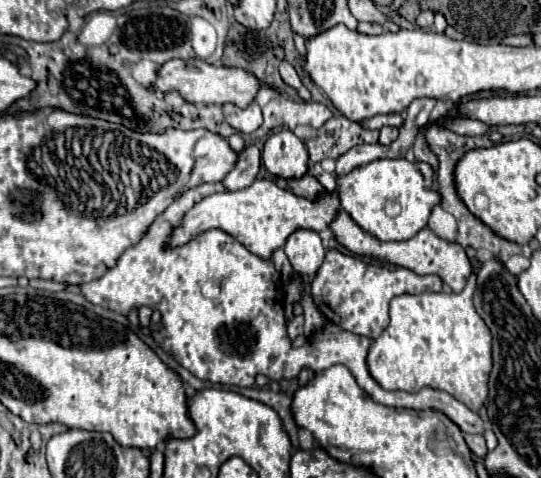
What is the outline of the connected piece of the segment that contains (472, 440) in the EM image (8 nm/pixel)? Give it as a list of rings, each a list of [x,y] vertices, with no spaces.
[[[464,434],[464,438],[466,438],[466,444],[470,446],[470,450],[474,452],[474,456],[478,456],[478,458],[486,456],[488,448],[486,448],[486,440],[482,434]]]

